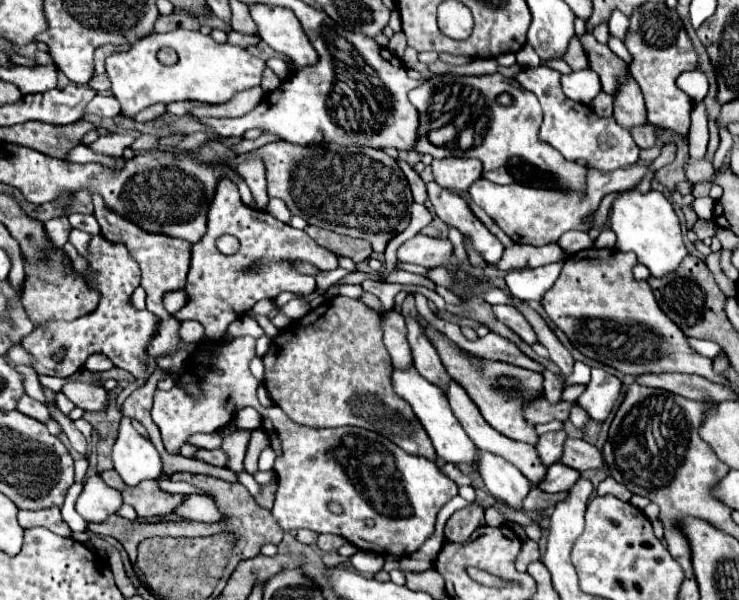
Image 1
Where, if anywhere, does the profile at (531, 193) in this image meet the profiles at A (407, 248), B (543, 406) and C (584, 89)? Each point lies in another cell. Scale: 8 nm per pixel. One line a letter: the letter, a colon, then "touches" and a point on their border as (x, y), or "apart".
A: apart
B: apart
C: apart

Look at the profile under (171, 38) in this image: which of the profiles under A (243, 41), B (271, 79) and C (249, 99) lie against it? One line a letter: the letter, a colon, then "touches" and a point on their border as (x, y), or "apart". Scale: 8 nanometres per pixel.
A: touches (237, 45)
B: touches (261, 76)
C: touches (231, 96)

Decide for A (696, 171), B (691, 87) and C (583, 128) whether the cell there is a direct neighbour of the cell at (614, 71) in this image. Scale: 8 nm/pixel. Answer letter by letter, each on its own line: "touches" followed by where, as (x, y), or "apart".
A: apart
B: apart
C: apart

